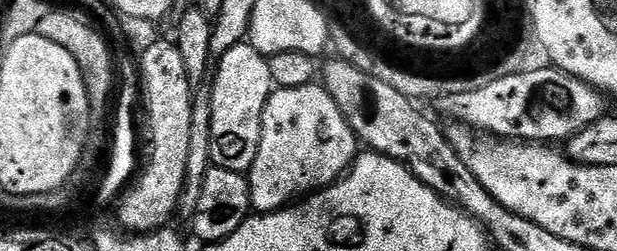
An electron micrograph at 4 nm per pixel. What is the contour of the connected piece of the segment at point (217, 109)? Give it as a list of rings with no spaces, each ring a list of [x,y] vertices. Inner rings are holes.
[[[249,44],[232,48],[217,59],[218,75],[214,78],[214,90],[209,91],[212,108],[211,163],[232,172],[246,174],[256,160],[260,148],[262,117],[267,100],[275,89],[267,55]]]

